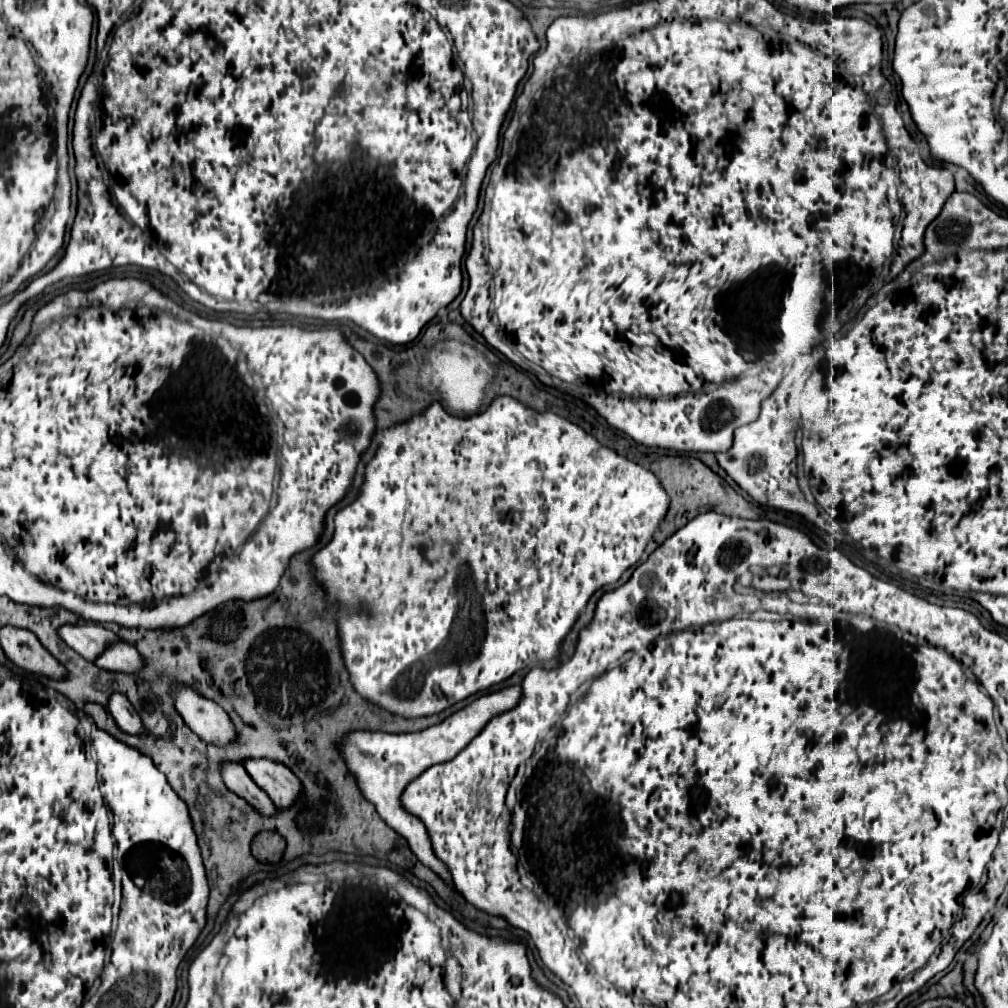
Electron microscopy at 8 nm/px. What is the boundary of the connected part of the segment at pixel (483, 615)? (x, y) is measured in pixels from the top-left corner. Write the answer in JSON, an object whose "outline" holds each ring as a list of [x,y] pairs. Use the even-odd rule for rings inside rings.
{"outline":[[[498,396],[484,412],[472,418],[450,416],[442,408],[442,404],[434,402],[424,414],[414,416],[410,422],[384,432],[378,452],[366,468],[362,494],[356,502],[352,502],[336,514],[334,538],[312,558],[316,580],[324,584],[330,600],[338,600],[342,604],[338,612],[340,644],[356,692],[394,714],[418,718],[438,714],[444,708],[456,704],[458,698],[468,698],[480,690],[500,684],[502,680],[510,678],[514,672],[526,668],[528,664],[540,662],[544,658],[554,658],[560,650],[562,640],[578,620],[580,610],[584,610],[590,596],[604,584],[614,584],[624,570],[628,570],[632,564],[640,560],[646,544],[650,542],[654,530],[660,526],[666,510],[668,494],[662,490],[658,478],[650,470],[627,458],[620,458],[610,448],[600,446],[590,434],[576,428],[566,418],[560,418],[550,412],[538,414],[510,396]],[[356,600],[368,602],[372,608],[372,616],[352,616],[358,608]]]}

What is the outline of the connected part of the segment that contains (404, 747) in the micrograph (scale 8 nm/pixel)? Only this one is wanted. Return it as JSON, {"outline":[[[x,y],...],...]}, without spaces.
{"outline":[[[520,684],[502,688],[498,692],[486,694],[466,708],[454,712],[448,716],[444,722],[426,728],[422,732],[412,732],[412,734],[386,734],[386,732],[352,732],[342,740],[342,752],[346,758],[346,764],[350,772],[358,778],[360,790],[364,796],[376,806],[378,814],[390,828],[394,828],[410,846],[416,858],[422,860],[422,864],[428,864],[432,872],[440,874],[440,878],[454,888],[452,876],[448,876],[448,870],[444,868],[444,862],[436,858],[432,852],[432,844],[428,840],[428,830],[424,828],[422,820],[416,820],[410,812],[404,812],[404,806],[400,804],[400,792],[404,792],[404,786],[412,782],[424,768],[430,768],[432,764],[448,762],[456,754],[460,754],[474,738],[478,732],[482,732],[482,726],[488,724],[492,716],[498,716],[500,712],[506,712],[508,708],[514,708],[520,702]]]}

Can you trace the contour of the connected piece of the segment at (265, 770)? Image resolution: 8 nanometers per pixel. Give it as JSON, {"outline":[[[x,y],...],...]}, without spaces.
{"outline":[[[260,758],[254,762],[244,762],[244,768],[252,780],[272,798],[276,808],[292,808],[296,798],[300,798],[304,792],[300,780],[296,780],[292,770],[280,762]]]}

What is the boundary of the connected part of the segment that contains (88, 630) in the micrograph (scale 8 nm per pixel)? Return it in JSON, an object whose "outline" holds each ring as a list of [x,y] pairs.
{"outline":[[[66,624],[66,626],[60,626],[60,636],[72,650],[76,650],[88,662],[94,662],[100,656],[100,652],[104,652],[104,648],[122,640],[118,638],[118,634],[98,624],[90,624],[90,626]]]}

